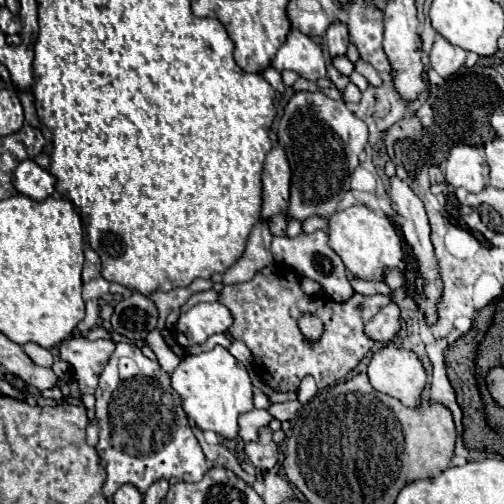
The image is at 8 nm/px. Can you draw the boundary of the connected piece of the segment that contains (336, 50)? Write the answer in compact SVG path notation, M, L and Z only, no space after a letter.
M334 23L330 25L328 33L326 33L326 47L330 51L330 57L346 57L346 49L348 49L348 29L344 29L344 25Z

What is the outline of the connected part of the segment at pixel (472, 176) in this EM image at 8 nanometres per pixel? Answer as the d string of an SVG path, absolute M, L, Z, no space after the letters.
M456 145L446 159L446 181L468 193L482 193L488 185L488 163L480 149Z

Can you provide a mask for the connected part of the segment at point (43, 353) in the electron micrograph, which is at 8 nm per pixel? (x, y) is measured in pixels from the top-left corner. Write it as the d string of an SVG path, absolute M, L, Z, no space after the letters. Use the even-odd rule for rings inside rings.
M26 343L22 347L26 351L26 355L36 363L36 365L42 365L42 367L50 367L52 365L52 353L36 343Z

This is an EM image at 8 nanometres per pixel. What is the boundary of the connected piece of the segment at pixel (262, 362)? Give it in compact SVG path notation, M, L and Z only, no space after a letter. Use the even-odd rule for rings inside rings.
M268 265L246 283L226 285L220 293L220 303L232 311L234 323L228 331L252 351L260 369L260 379L274 391L286 393L296 391L304 375L314 375L318 387L334 385L338 379L346 377L372 349L374 341L364 333L364 325L388 303L388 297L354 293L344 303L334 303L332 299L324 301L316 295L308 297L302 293L300 279L292 269L284 265ZM302 313L320 317L324 327L328 327L318 341L308 341L302 335L298 327L298 317Z

